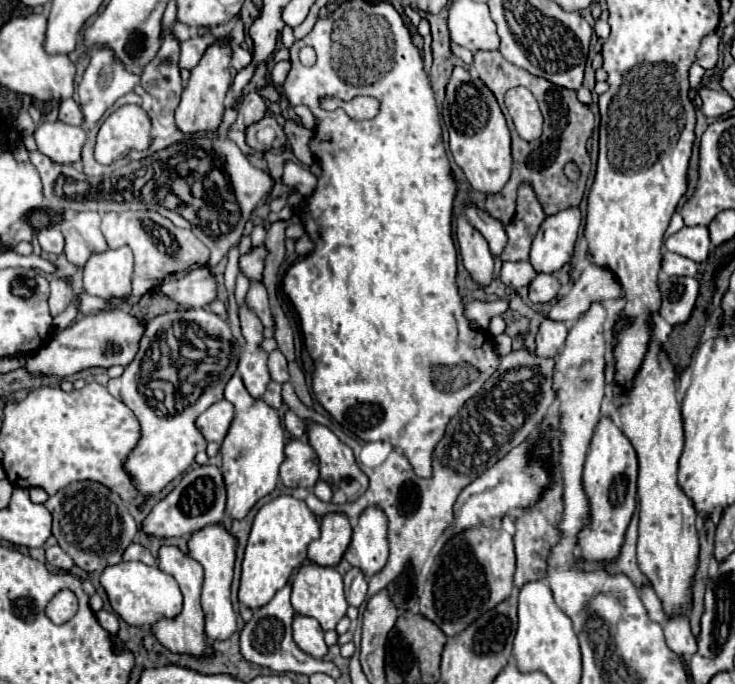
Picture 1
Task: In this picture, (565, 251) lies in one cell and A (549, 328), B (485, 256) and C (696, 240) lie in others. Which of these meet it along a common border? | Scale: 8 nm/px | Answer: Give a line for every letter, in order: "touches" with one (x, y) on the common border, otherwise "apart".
A: apart
B: apart
C: apart

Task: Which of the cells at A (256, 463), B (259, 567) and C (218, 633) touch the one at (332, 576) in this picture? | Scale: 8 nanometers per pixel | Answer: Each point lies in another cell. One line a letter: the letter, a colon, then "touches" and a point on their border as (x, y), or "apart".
A: apart
B: touches (296, 569)
C: apart

